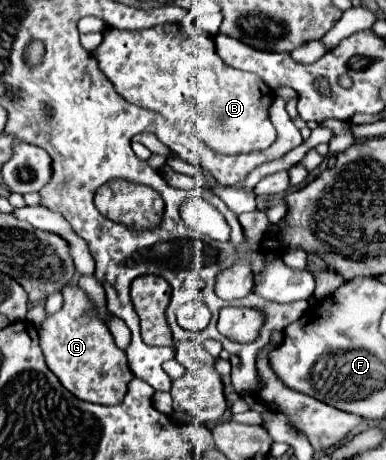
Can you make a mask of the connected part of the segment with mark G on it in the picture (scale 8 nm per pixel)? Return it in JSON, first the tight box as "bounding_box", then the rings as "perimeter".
{"bounding_box":[38,284,134,406],"perimeter":[[[68,284],[62,290],[64,304],[60,312],[48,314],[46,320],[38,326],[42,352],[48,368],[58,376],[62,386],[76,394],[84,402],[114,406],[120,404],[126,396],[128,382],[134,374],[128,368],[124,350],[114,344],[112,334],[106,324],[98,318],[98,312],[86,292],[80,286]]]}

